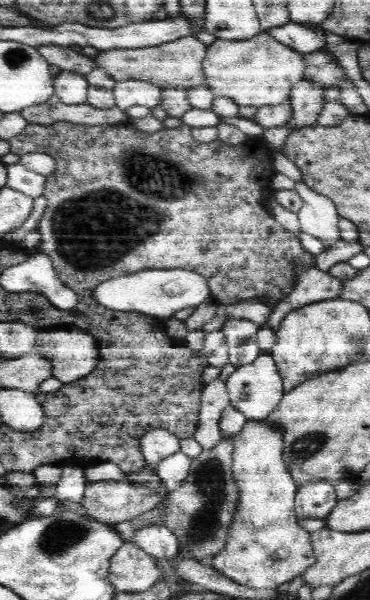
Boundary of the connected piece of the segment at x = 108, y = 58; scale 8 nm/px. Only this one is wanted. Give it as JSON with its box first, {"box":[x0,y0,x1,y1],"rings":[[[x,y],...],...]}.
{"box":[90,34,208,89],"rings":[[[195,34],[178,38],[157,46],[145,46],[143,48],[115,48],[115,50],[103,50],[90,53],[95,64],[103,68],[115,81],[129,79],[151,82],[162,88],[183,87],[184,89],[205,85],[203,76],[203,59],[207,54],[208,45],[199,41]]]}

